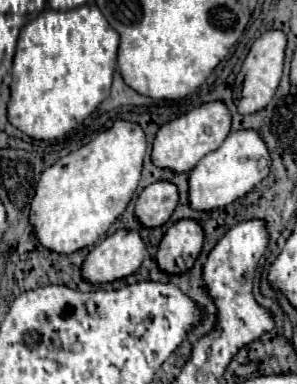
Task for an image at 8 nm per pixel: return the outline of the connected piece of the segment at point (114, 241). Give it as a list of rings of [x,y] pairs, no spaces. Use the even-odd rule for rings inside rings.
[[[118,230],[94,246],[82,264],[82,278],[90,284],[106,284],[134,274],[146,248],[138,232]]]

